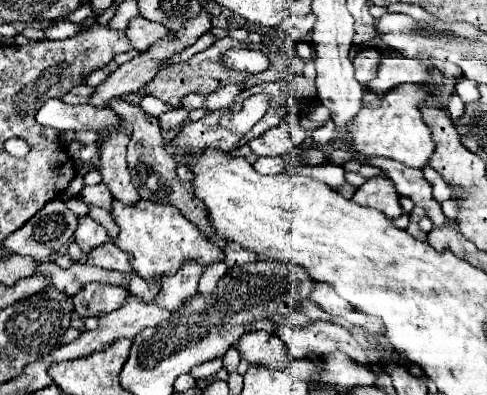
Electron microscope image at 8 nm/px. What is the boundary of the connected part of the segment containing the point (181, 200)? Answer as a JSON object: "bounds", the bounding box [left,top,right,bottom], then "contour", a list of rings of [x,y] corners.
{"bounds":[110,100,226,248],"contour":[[[110,100],[110,108],[128,118],[130,124],[132,124],[132,138],[130,138],[130,144],[128,144],[128,168],[130,168],[130,174],[132,174],[132,182],[136,184],[138,188],[138,194],[140,198],[144,200],[158,200],[158,202],[168,202],[168,204],[174,204],[180,212],[184,212],[184,216],[188,216],[188,220],[192,224],[196,224],[218,248],[224,248],[226,240],[220,240],[214,236],[210,224],[208,224],[208,218],[206,218],[206,208],[204,204],[194,196],[194,188],[190,182],[182,182],[178,176],[176,176],[176,160],[174,160],[174,150],[170,148],[170,144],[162,138],[162,132],[160,132],[160,126],[158,126],[158,120],[156,118],[150,118],[140,106],[134,106],[132,102],[126,102],[126,100]]]}

